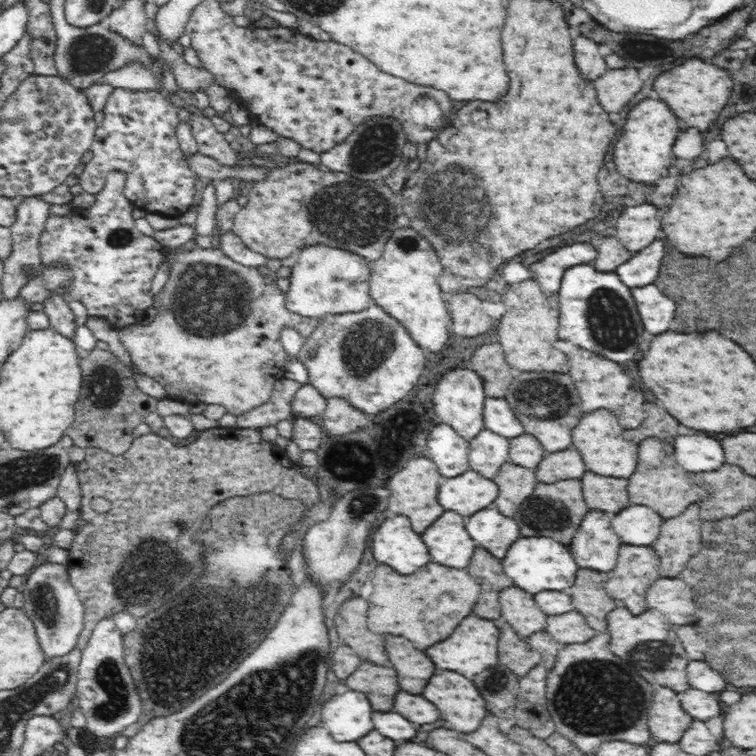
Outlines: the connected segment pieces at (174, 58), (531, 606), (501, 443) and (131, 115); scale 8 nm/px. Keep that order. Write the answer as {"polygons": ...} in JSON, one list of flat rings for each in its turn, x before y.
{"polygons":[[[159,41,161,58,175,76,178,88,184,92,196,92,215,81,215,76,205,68,197,68,186,63,171,46]],[[510,586,499,595,501,616,522,637,547,630,547,615,541,611,534,595,518,586]],[[486,428,481,430,476,438,469,441,468,460,472,470,479,472,484,478,494,478,500,467,509,462,509,439]],[[115,88,107,98,103,108,104,119,95,130,90,152,92,158,85,164,83,173,78,176,79,185,83,192,96,194,104,186,104,178,114,170,125,173,126,182,124,192,137,208,150,213,178,218,190,209,194,200,196,180,200,177,189,167,185,155,179,147,175,128,179,123,176,107,166,99,166,95,157,90,133,91]]]}

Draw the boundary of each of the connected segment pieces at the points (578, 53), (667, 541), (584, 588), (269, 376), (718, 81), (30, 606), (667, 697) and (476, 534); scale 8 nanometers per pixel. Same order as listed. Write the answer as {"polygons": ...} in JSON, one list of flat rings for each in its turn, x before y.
{"polygons":[[[578,36,574,40,574,62,586,80,596,80,609,70,604,57,598,51,598,42,594,42,584,36]],[[698,505,691,506,678,517,664,519,660,526,658,538,652,543,652,548,659,556,659,574,664,578,683,576,690,558,698,554,701,548,700,526,703,520,700,517]],[[579,568,573,586,565,593,571,596,572,609,586,619,587,625,598,632,607,628,607,614,619,604,605,589,610,573,598,573,596,570]],[[196,244,196,248,190,252,182,252,175,255,167,254,167,257,168,259,173,259,170,272,168,273,169,278,162,291,155,298,151,309,151,323,144,324,139,322,118,330,122,346,128,351,130,357,132,357,132,363,136,367,136,370,138,370,138,373,142,373,142,375,162,385,170,398,176,398,189,404,203,402,205,404,222,405,228,413,234,414,234,416,240,416,240,414,248,412,248,410,254,410,254,408,266,404,270,400,274,383,278,379,283,378,285,372,284,363,287,354,282,350,279,339,282,327,287,326,293,328,296,332,299,332,302,338,308,338,320,322,316,322,313,318,300,317,294,313,286,314,286,294,281,293,276,282,274,281,272,284,268,284,266,278,260,274,258,268,242,266,242,264,234,262,221,249,210,248,208,250,202,250]],[[692,58,682,66,676,66,660,74,654,82,654,90,660,94,660,100,664,100,670,106,670,110,674,110,674,114,688,126,708,130,710,124,720,116,720,110,726,106,732,94,734,82,730,74,732,73,712,63]],[[40,559,26,575,26,582,19,589,25,600,22,609,34,623,45,660,64,656,77,648,78,638,85,626,85,610,77,590,71,585,67,564,50,564]],[[667,686,655,687,647,714,653,742,678,743,689,730,693,718,682,709,678,693]],[[488,506,472,517,465,518,465,527,469,535,496,558,502,559,520,538,517,522,502,515,494,506]]]}

